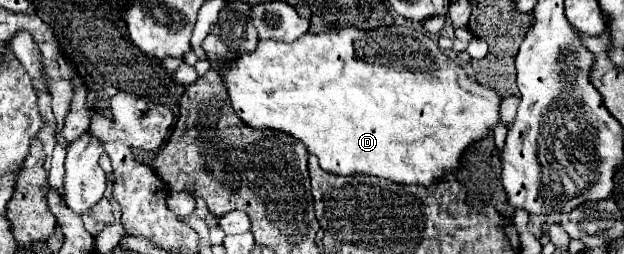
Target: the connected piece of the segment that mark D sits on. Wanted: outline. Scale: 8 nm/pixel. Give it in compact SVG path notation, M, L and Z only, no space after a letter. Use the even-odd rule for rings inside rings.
M384 26L378 30L358 30L358 28L342 28L336 32L322 32L322 34L304 34L300 36L296 42L288 44L288 42L280 42L280 40L260 40L254 52L248 54L238 54L232 62L228 62L228 66L220 66L218 68L222 84L228 90L228 100L230 106L234 108L234 112L240 116L240 120L254 128L254 130L280 130L290 134L292 138L300 140L310 154L314 154L320 162L320 168L332 174L372 174L372 176L382 176L388 178L392 182L398 184L422 184L428 186L434 180L438 180L440 176L444 176L450 170L458 168L458 160L464 152L464 148L468 144L472 144L472 140L480 140L480 136L484 136L484 132L490 132L494 124L500 122L498 118L498 110L500 110L500 96L496 96L496 92L492 92L490 88L478 84L478 82L470 82L470 78L466 76L466 72L460 68L460 64L456 60L448 60L448 56L444 56L438 48L438 44L434 44L432 38L428 38L426 34L410 28L410 26Z

